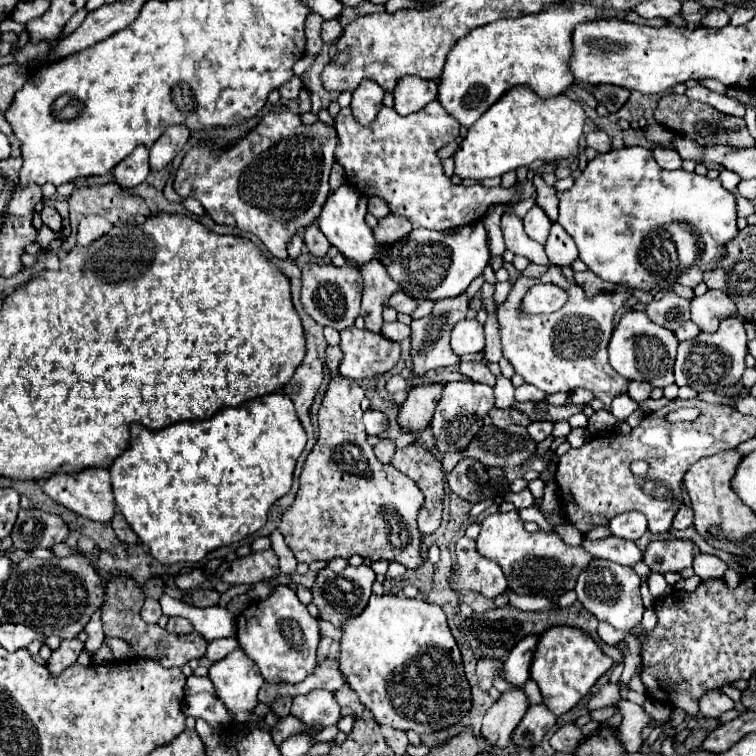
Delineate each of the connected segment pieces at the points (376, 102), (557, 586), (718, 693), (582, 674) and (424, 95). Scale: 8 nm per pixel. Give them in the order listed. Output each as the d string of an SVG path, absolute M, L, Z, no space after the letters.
M364 80L356 88L356 92L352 92L350 108L354 112L356 122L368 126L376 118L376 112L380 112L382 98L384 98L384 90L378 84L372 84L372 80Z
M518 510L494 512L482 522L482 532L476 540L478 552L496 560L508 576L508 588L516 594L536 594L556 602L564 592L574 590L580 572L594 560L584 546L566 544L554 530L526 532Z
M708 690L700 696L700 712L706 718L718 718L726 710L732 710L734 702L722 690Z
M554 626L538 636L538 644L534 650L530 678L538 684L546 708L550 708L556 716L568 712L578 704L582 696L590 692L596 680L612 666L612 658L606 656L600 646L580 628L572 626Z
M406 76L400 80L394 92L394 108L400 116L422 110L428 102L436 100L438 84L434 80L420 80L416 76Z

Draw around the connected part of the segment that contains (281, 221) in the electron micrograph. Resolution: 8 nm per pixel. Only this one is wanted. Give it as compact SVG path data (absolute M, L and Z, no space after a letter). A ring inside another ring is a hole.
M270 112L246 138L242 138L226 152L212 154L210 150L204 150L204 144L196 144L182 160L173 187L182 198L200 200L206 214L216 224L252 232L262 240L272 256L286 258L286 246L292 236L300 228L310 226L320 216L320 210L330 194L328 172L334 164L334 150L336 130L332 126L326 126L324 122L306 126L294 112Z

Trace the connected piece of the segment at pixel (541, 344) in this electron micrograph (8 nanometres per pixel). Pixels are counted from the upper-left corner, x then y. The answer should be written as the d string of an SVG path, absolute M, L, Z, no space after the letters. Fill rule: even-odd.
M550 268L540 278L520 276L508 296L508 300L498 308L500 334L502 334L502 350L504 358L514 366L516 374L520 374L528 384L534 384L546 394L552 392L572 392L574 388L588 388L594 398L600 398L610 410L612 398L624 394L628 388L628 380L612 370L608 364L608 340L614 330L614 314L628 300L628 294L618 292L600 292L588 298L576 282L568 282L562 278L556 268ZM538 282L550 282L568 292L568 302L556 314L544 316L520 316L520 302L528 288Z

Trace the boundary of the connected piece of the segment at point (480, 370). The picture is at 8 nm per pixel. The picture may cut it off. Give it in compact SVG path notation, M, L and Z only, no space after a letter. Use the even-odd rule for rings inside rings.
M464 362L464 364L460 364L460 372L470 380L482 382L482 384L488 384L488 386L494 386L494 382L496 382L494 374L480 362Z

